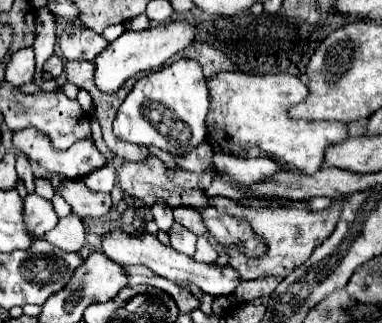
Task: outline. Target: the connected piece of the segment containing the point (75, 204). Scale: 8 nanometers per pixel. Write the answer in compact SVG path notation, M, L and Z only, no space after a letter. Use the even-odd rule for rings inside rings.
M70 179L62 181L58 185L56 193L72 207L72 213L76 217L80 217L82 221L100 219L112 207L112 201L110 201L108 193L94 193L94 191L90 191L84 185L82 179L78 179L78 181L70 181Z

